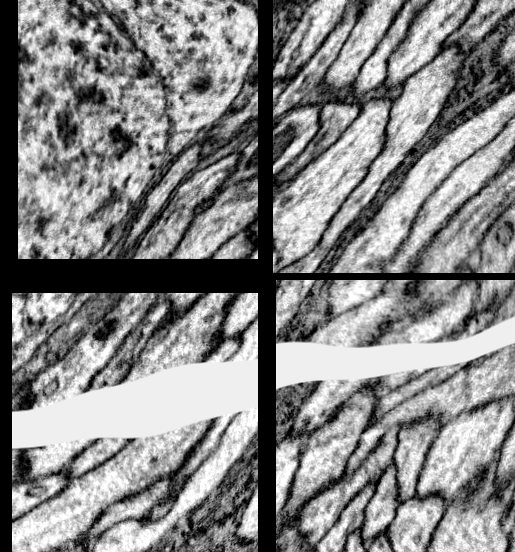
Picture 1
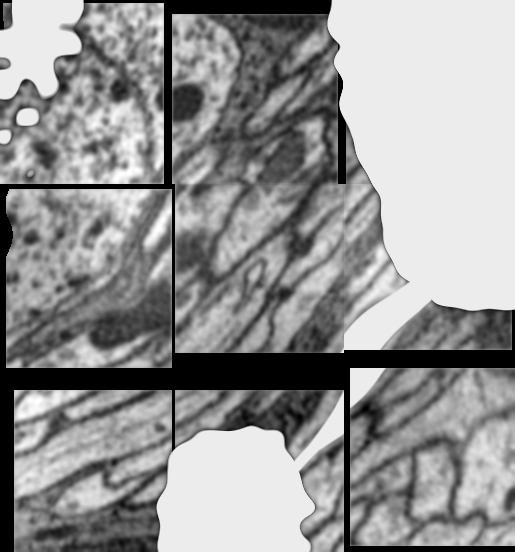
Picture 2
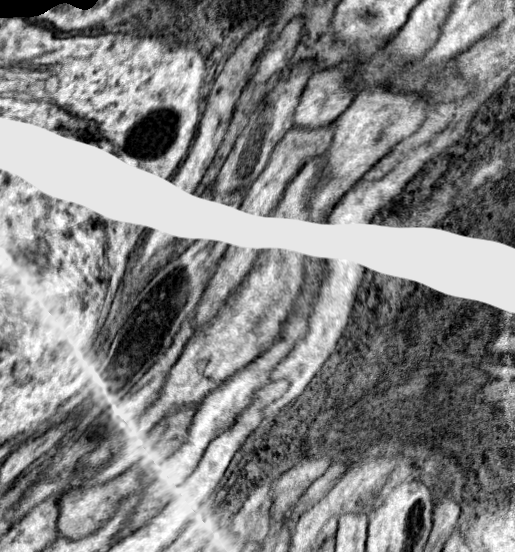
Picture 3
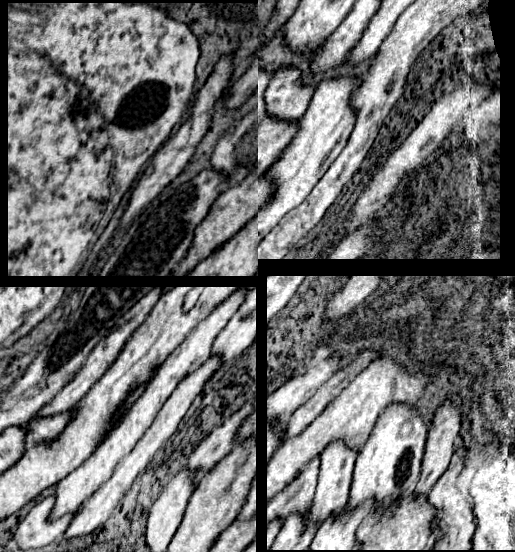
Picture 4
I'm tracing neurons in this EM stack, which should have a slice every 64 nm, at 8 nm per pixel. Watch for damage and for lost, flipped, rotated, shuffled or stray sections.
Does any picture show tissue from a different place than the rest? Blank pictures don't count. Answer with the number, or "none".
none

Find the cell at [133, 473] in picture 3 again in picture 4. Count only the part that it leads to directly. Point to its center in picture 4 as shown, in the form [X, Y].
[43, 429]

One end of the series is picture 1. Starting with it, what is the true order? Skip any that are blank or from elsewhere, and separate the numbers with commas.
1, 2, 4, 3

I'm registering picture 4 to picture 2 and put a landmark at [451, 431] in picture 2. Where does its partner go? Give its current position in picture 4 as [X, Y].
[362, 404]

